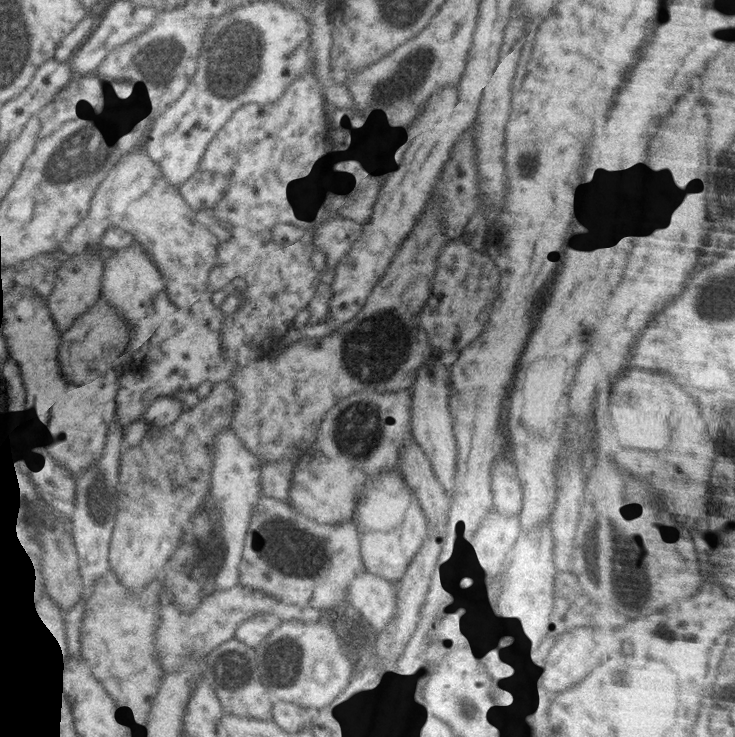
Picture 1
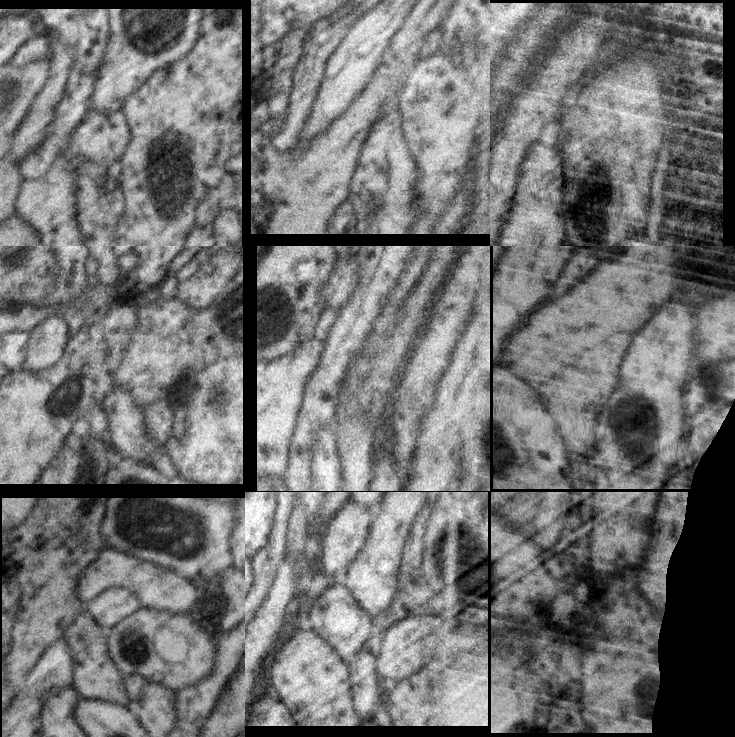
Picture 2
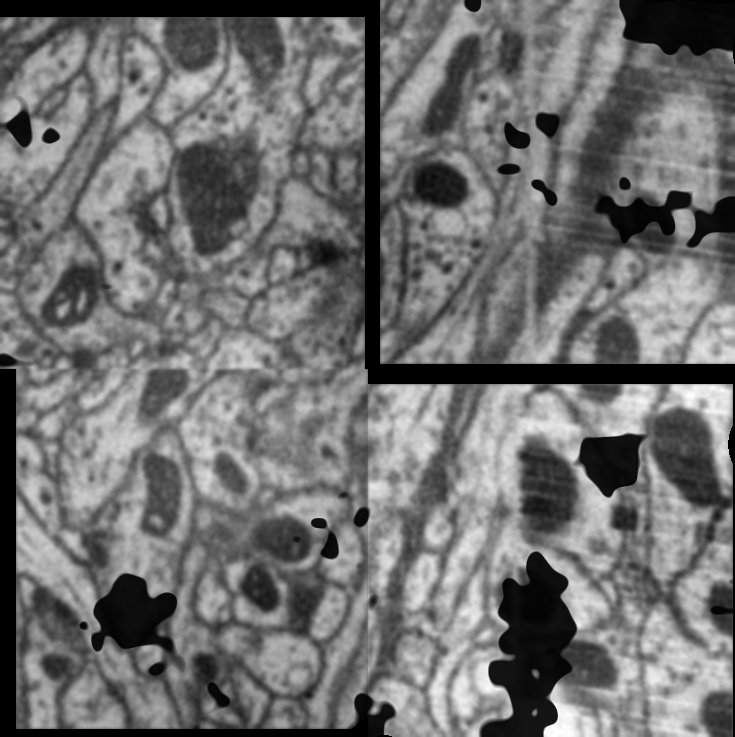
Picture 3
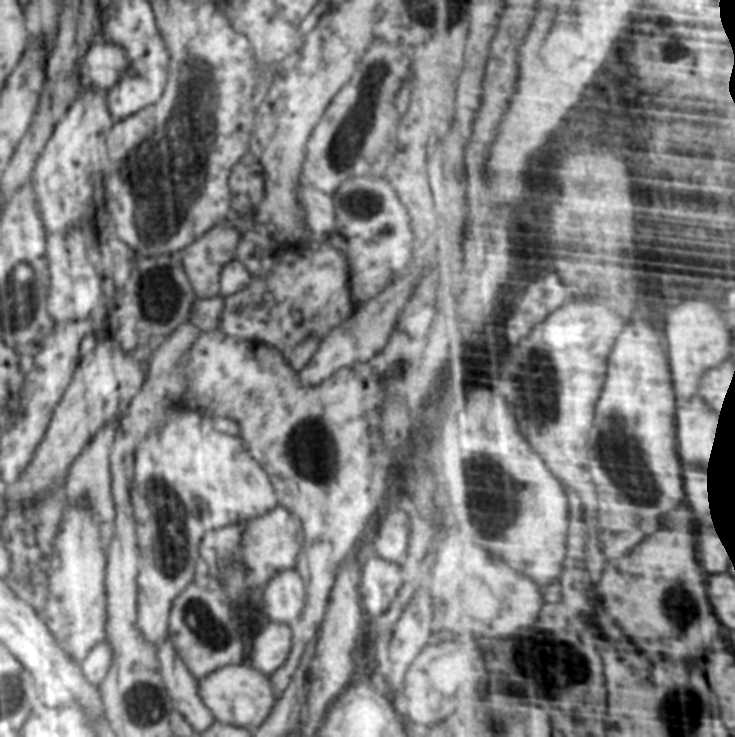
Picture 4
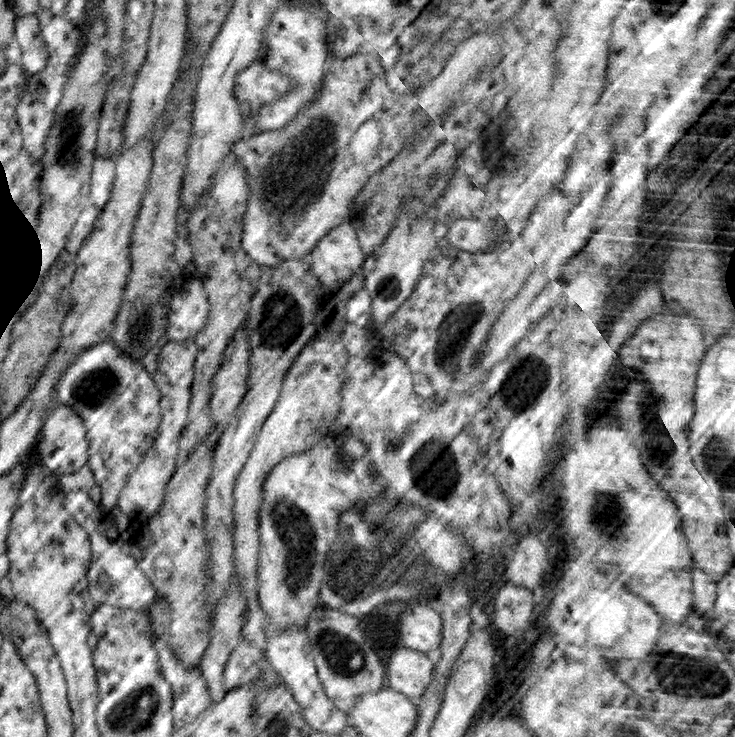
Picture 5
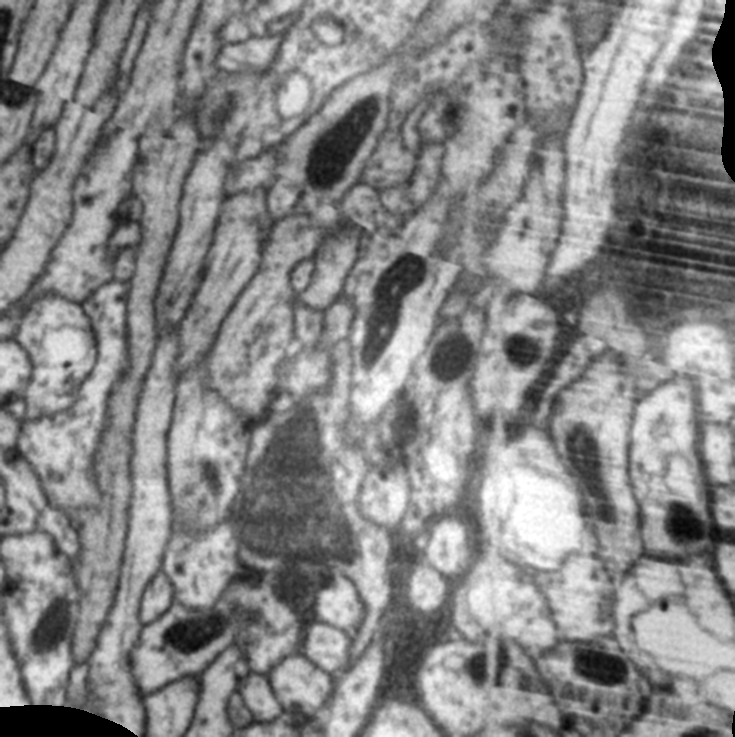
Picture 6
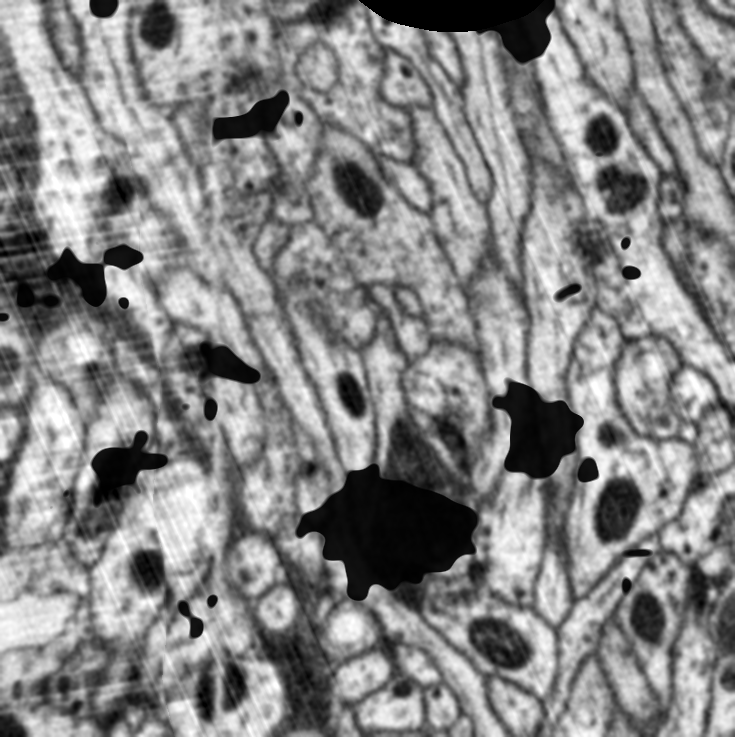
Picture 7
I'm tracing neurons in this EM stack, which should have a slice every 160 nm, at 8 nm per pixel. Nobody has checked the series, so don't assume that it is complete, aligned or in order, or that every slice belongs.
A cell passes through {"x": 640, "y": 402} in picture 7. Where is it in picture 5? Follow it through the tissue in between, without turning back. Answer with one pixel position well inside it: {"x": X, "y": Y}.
{"x": 116, "y": 398}

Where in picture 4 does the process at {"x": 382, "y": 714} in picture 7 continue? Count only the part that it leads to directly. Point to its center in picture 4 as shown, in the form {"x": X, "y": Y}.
{"x": 240, "y": 696}

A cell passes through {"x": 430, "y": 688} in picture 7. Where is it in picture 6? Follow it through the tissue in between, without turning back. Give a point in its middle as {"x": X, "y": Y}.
{"x": 257, "y": 692}

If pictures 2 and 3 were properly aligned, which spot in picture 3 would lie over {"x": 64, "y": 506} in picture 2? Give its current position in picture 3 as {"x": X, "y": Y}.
{"x": 138, "y": 516}

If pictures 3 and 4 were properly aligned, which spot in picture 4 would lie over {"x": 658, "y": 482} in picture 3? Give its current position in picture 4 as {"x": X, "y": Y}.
{"x": 603, "y": 472}

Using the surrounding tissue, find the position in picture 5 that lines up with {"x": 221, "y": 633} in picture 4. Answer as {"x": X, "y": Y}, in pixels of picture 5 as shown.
{"x": 346, "y": 652}

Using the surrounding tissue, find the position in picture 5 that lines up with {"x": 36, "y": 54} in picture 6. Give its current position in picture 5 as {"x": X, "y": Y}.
{"x": 120, "y": 128}

